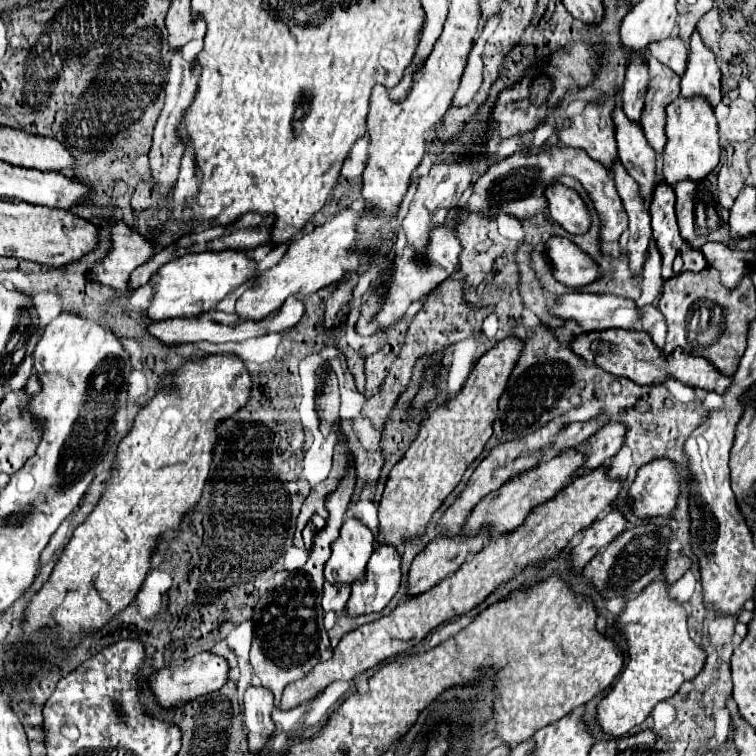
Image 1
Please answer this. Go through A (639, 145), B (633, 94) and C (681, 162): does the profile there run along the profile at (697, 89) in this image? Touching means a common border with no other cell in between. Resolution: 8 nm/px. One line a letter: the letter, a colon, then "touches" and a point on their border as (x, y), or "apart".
A: apart
B: apart
C: touches (699, 96)

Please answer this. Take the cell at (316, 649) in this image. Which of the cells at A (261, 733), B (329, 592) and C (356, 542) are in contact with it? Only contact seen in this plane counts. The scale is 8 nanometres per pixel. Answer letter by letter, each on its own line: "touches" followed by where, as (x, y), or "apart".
A: touches (271, 693)
B: touches (321, 598)
C: touches (331, 550)

